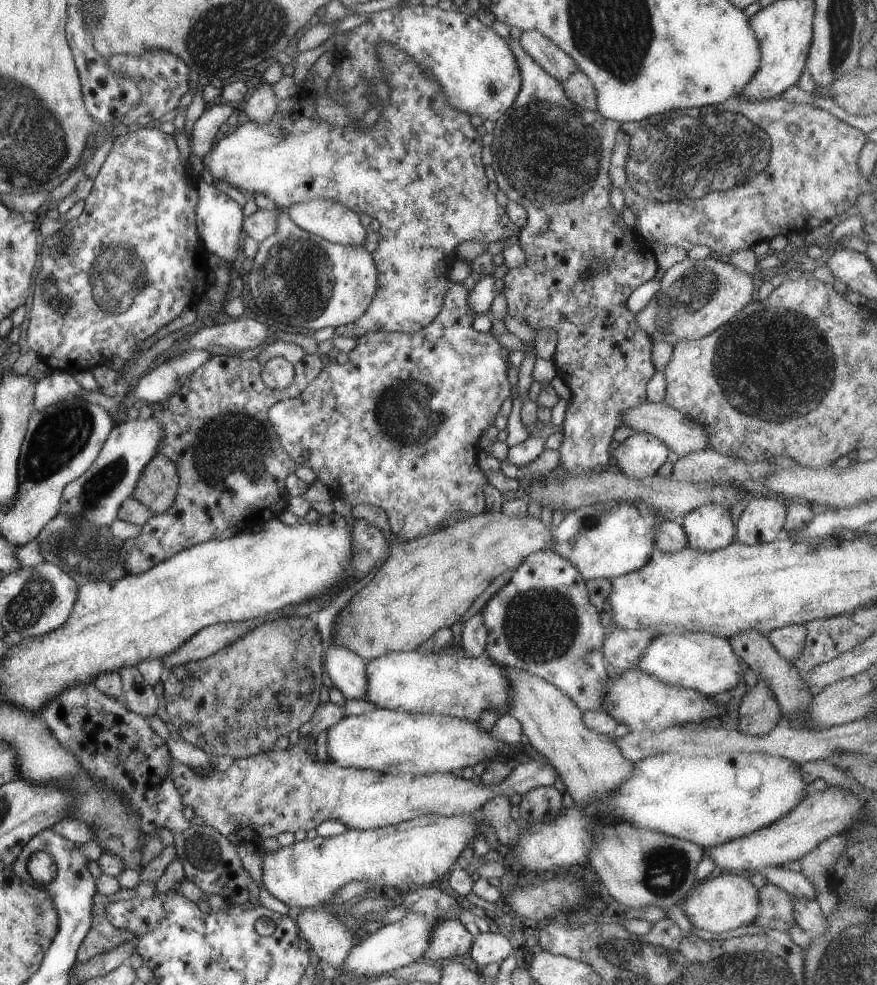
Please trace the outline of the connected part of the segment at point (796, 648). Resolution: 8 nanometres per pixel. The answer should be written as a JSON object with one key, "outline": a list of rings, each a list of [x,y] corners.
{"outline":[[[805,623],[801,625],[786,625],[768,633],[768,642],[771,647],[785,662],[792,664],[793,660],[799,660],[799,654],[803,652],[805,642]]]}

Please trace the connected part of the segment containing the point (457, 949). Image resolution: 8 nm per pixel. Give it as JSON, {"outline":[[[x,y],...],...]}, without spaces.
{"outline":[[[457,919],[441,920],[439,924],[435,924],[431,928],[431,934],[429,934],[429,944],[427,950],[423,952],[422,958],[427,960],[440,960],[444,962],[445,960],[451,960],[454,956],[463,955],[471,947],[473,943],[473,938],[471,934],[465,930],[463,924]]]}

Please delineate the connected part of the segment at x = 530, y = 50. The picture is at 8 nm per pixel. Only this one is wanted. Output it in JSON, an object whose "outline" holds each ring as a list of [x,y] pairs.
{"outline":[[[536,30],[523,31],[518,40],[521,48],[528,54],[551,78],[562,83],[575,70],[575,61],[565,54],[557,45]]]}

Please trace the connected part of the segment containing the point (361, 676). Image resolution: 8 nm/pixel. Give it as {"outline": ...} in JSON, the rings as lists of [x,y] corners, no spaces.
{"outline":[[[331,644],[322,654],[323,665],[333,687],[339,690],[346,700],[359,700],[365,696],[365,661],[345,646]]]}

